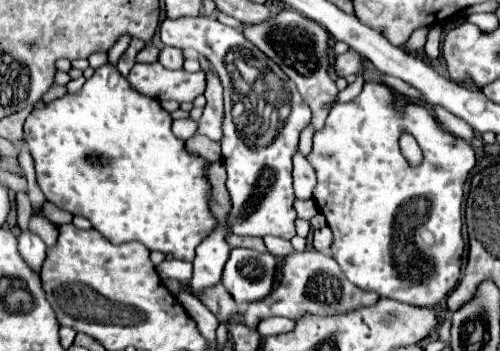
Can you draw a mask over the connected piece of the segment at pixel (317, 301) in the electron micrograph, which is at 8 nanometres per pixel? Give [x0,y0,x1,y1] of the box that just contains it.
[246,250,378,328]

